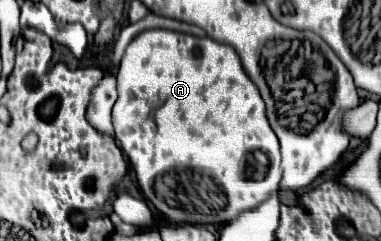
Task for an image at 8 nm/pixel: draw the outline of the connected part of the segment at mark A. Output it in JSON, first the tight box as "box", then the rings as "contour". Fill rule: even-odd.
{"box":[112,28,282,224],"contour":[[[156,28],[156,30],[144,30],[140,32],[132,42],[130,46],[126,48],[124,56],[122,56],[122,62],[120,62],[120,70],[118,70],[118,100],[114,104],[114,110],[112,110],[112,118],[114,118],[114,128],[116,128],[116,140],[118,144],[122,146],[124,154],[128,156],[134,172],[136,172],[136,178],[138,178],[138,184],[142,188],[142,192],[148,196],[148,200],[156,206],[158,212],[162,212],[166,216],[166,220],[170,222],[176,222],[176,224],[222,224],[222,222],[230,222],[234,220],[240,212],[246,212],[246,210],[252,210],[256,208],[258,204],[262,204],[264,200],[268,200],[268,196],[272,192],[278,190],[280,186],[280,176],[282,176],[282,168],[280,168],[280,142],[278,142],[278,136],[272,132],[270,124],[268,124],[268,118],[266,118],[266,106],[264,106],[264,100],[256,88],[256,84],[246,76],[242,64],[240,64],[240,58],[238,54],[228,46],[228,44],[220,44],[216,40],[210,40],[210,38],[196,38],[196,36],[190,36],[190,34],[182,34],[182,32],[174,32],[174,30],[162,30],[162,28]],[[258,150],[262,150],[262,160],[256,158]],[[186,170],[202,170],[206,172],[220,190],[192,190],[192,188],[184,188],[180,186],[180,180],[184,182],[186,180]]]}

